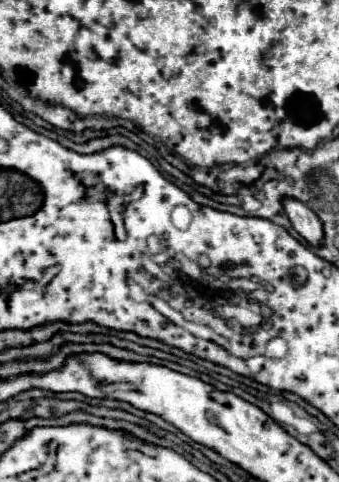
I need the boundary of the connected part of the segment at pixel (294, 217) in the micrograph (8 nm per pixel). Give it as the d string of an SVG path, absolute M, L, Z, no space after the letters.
M285 198L285 212L291 220L291 226L311 244L311 246L319 246L323 242L323 224L321 220L317 218L317 214L305 206L303 202L299 200L293 200L293 198Z

